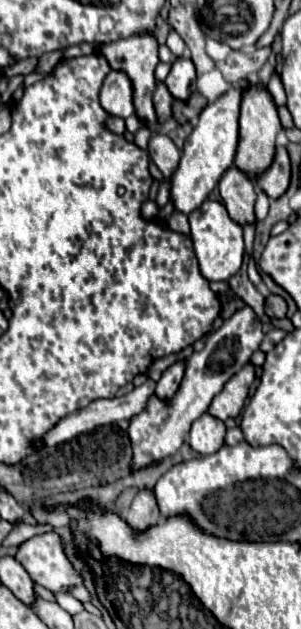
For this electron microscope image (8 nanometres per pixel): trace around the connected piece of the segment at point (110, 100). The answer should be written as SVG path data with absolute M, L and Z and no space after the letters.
M111 70L101 88L101 106L119 118L129 118L135 112L133 86L125 72Z

